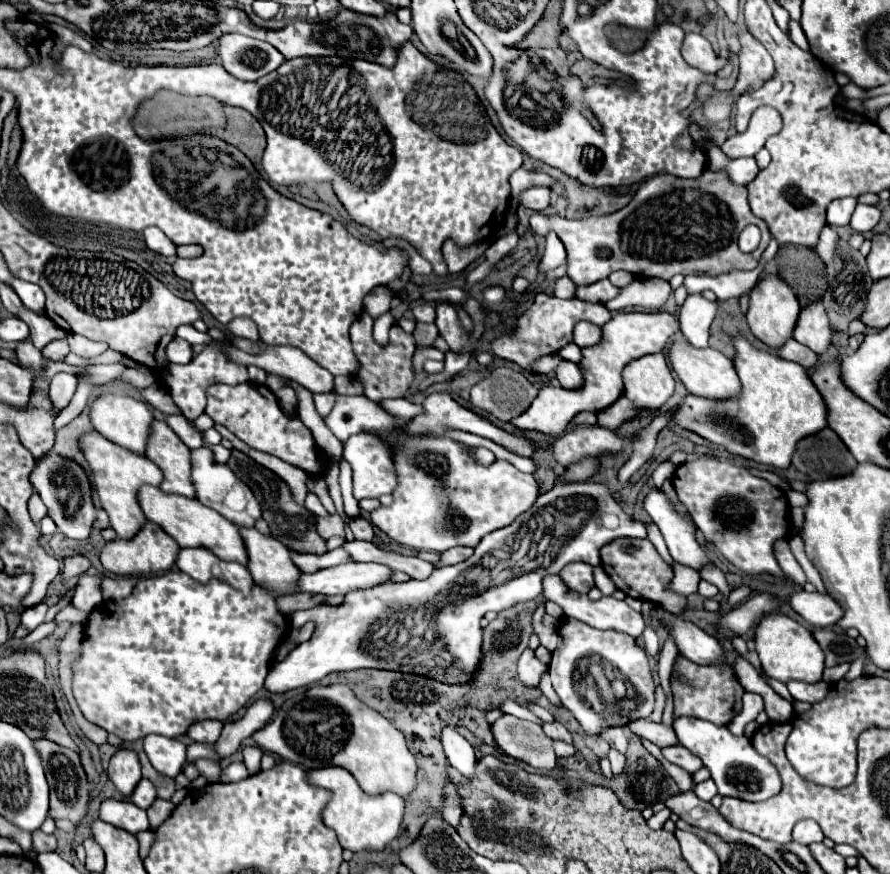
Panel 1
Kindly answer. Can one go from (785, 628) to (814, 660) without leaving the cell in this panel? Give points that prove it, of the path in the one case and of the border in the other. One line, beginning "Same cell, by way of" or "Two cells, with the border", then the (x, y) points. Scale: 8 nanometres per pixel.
Same cell, by way of (810, 660)

